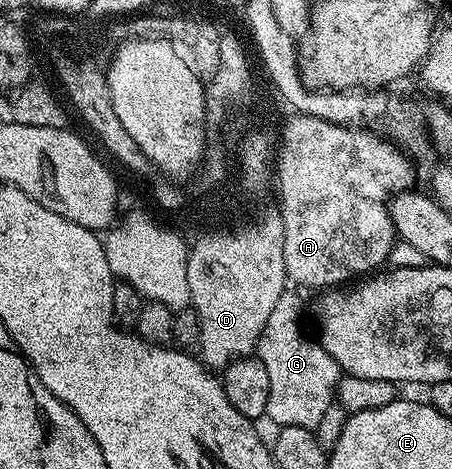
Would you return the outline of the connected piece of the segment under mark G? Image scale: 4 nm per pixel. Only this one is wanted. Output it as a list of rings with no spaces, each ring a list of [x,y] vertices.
[[[286,288],[278,298],[266,328],[260,334],[258,350],[270,375],[267,419],[271,419],[277,427],[306,427],[314,430],[322,420],[323,413],[334,404],[342,371],[319,341],[304,336],[298,322],[304,310],[304,300],[298,293],[295,289]]]

